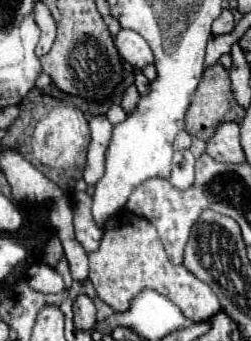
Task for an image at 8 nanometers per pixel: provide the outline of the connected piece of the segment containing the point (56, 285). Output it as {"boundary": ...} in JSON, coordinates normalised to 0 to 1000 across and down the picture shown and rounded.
{"boundary":[[[131,774],[108,798],[108,821],[116,821],[116,845],[171,856],[171,862],[211,862],[211,856],[259,850],[243,809],[187,774]]]}

